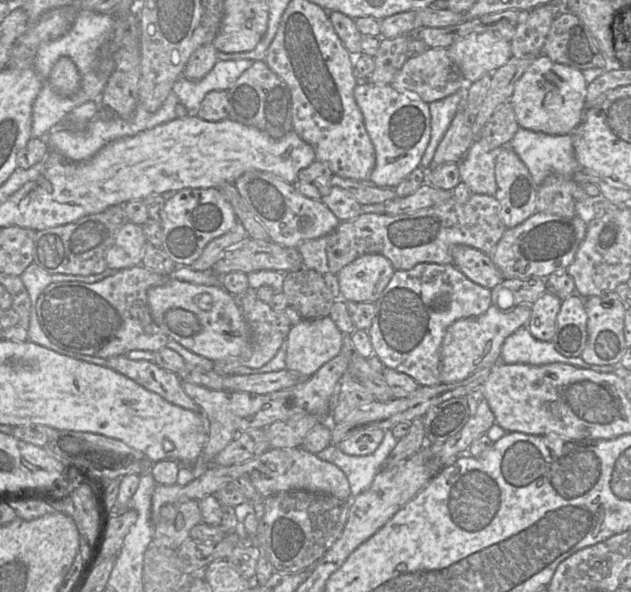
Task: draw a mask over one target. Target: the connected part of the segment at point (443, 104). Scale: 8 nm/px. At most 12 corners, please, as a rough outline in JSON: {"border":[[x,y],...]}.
{"border":[[465,89],[428,104],[431,136],[419,167],[429,169],[461,108]]}

